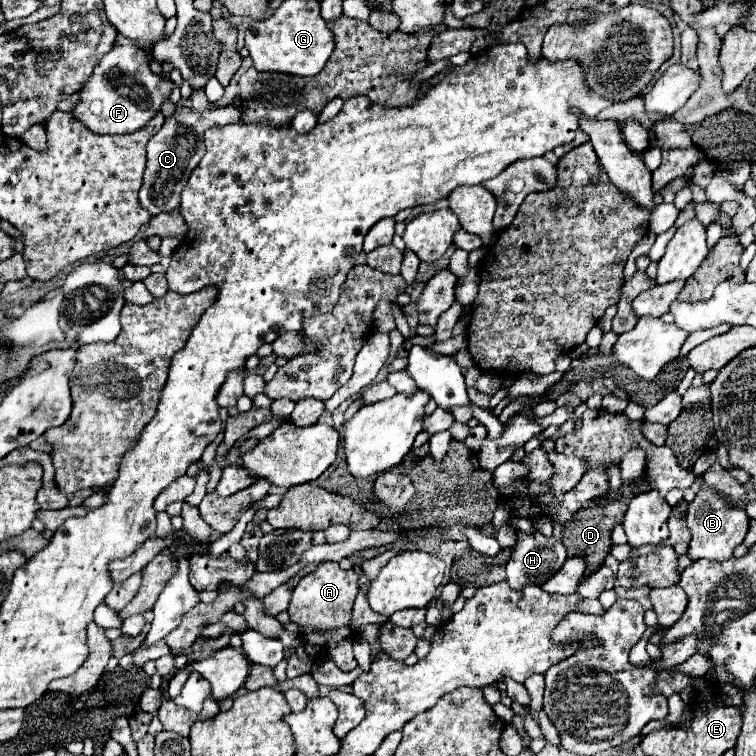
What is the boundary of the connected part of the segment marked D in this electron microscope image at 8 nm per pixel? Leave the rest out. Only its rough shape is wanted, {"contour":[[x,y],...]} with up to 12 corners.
{"contour":[[645,474],[579,508],[563,524],[567,556],[597,572],[633,496],[649,490]]}

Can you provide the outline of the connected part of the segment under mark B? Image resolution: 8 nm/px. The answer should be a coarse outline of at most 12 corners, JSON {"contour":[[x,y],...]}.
{"contour":[[703,486],[687,508],[691,560],[729,560],[749,516]]}

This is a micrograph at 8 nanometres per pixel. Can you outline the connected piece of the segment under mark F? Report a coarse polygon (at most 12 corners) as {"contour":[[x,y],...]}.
{"contour":[[113,46],[71,116],[95,134],[131,134],[173,84],[139,46]]}

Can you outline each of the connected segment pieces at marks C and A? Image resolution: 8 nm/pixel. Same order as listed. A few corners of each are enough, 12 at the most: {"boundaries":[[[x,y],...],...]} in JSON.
{"boundaries":[[[237,106],[177,108],[147,144],[139,192],[153,216],[177,210],[205,152],[203,132]],[[337,562],[301,578],[289,602],[305,644],[343,672],[353,656],[357,574]]]}

